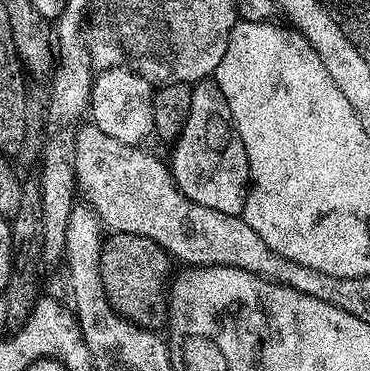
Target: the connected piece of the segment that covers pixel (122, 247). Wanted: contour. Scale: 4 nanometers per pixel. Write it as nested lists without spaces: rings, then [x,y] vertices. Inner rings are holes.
[[[111,233],[102,242],[99,251],[99,275],[105,295],[116,313],[127,321],[132,321],[137,327],[159,331],[167,324],[167,300],[165,284],[167,277],[167,261],[169,255],[157,242],[141,235],[129,235],[128,233]]]

